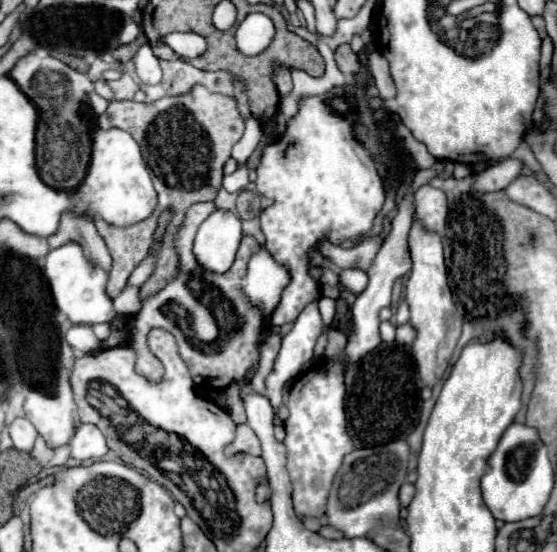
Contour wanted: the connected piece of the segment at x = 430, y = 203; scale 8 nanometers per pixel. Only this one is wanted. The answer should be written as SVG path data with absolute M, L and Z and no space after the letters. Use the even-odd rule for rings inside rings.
M425 184L414 194L415 215L422 226L429 232L439 232L439 236L445 236L445 224L447 224L447 198L441 190Z

